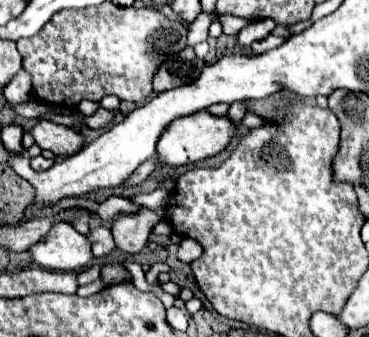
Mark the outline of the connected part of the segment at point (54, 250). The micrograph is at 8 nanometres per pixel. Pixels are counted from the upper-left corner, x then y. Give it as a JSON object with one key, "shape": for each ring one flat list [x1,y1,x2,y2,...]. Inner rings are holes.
{"shape":[[70,224,54,226,48,236,28,252,38,266,64,272,78,272,94,258,88,238,76,232]]}

